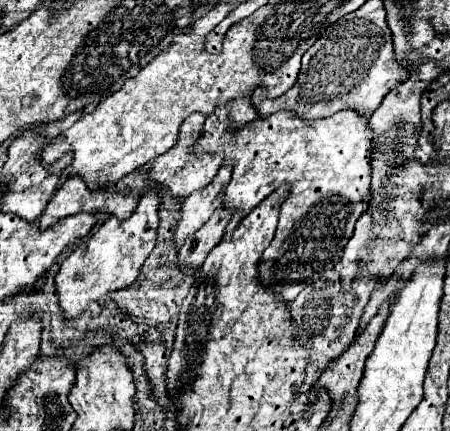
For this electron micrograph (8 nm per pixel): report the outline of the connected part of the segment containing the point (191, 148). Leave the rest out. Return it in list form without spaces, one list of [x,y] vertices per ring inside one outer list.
[[[193,113],[191,117],[187,117],[183,121],[183,125],[181,125],[181,133],[179,133],[177,145],[171,147],[167,153],[159,155],[155,159],[155,165],[153,165],[151,173],[149,173],[149,181],[153,181],[157,187],[167,189],[177,199],[185,199],[195,189],[203,189],[205,185],[209,185],[211,179],[217,175],[219,167],[223,165],[223,159],[221,157],[213,157],[209,153],[203,153],[203,155],[195,157],[195,145],[197,145],[197,139],[203,133],[205,119],[207,119],[207,115],[203,115],[203,113]]]

